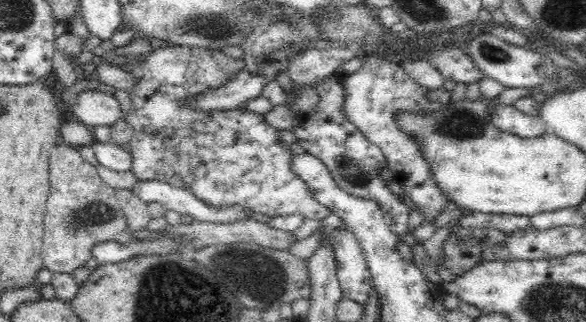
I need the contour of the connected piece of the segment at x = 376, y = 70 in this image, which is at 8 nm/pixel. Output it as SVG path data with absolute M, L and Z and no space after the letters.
M374 54L364 58L358 71L340 77L340 83L345 95L342 108L344 117L354 123L368 141L381 148L387 160L387 168L393 172L396 188L404 191L410 200L419 206L424 219L432 220L450 201L432 181L430 167L420 151L418 141L400 131L394 119L394 112L432 112L438 109L439 105L426 100L424 94L427 90L408 76L400 62L391 62Z

